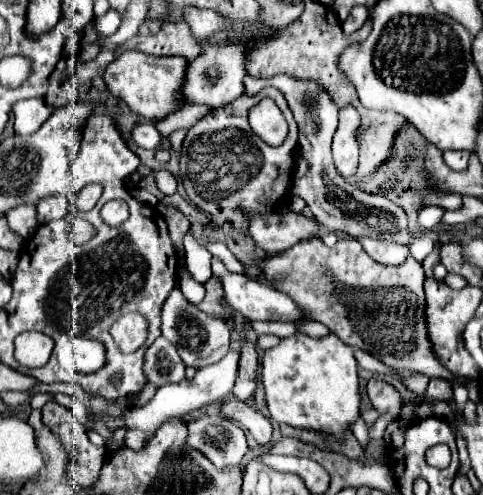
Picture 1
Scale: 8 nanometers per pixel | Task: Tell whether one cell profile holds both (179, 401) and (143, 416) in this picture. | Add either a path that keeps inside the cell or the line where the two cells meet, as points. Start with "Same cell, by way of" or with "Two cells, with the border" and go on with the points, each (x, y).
Same cell, by way of (161, 409)

